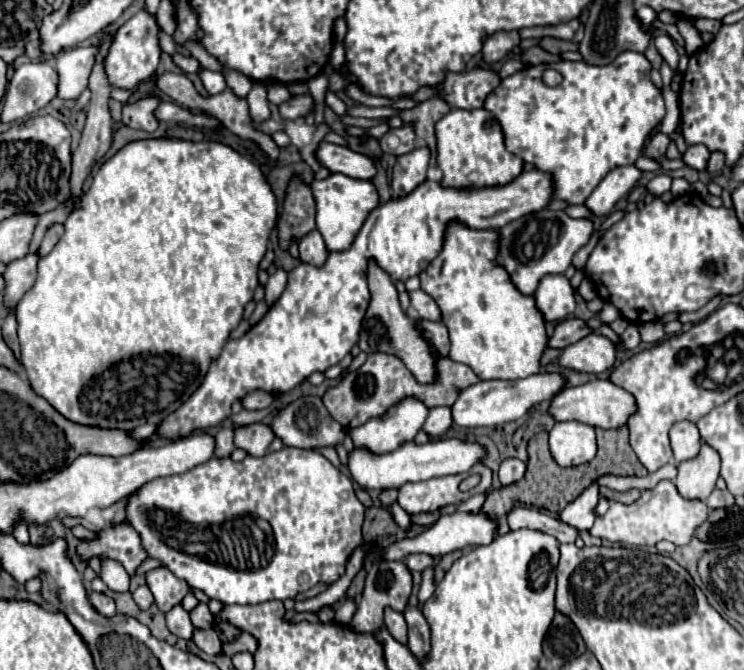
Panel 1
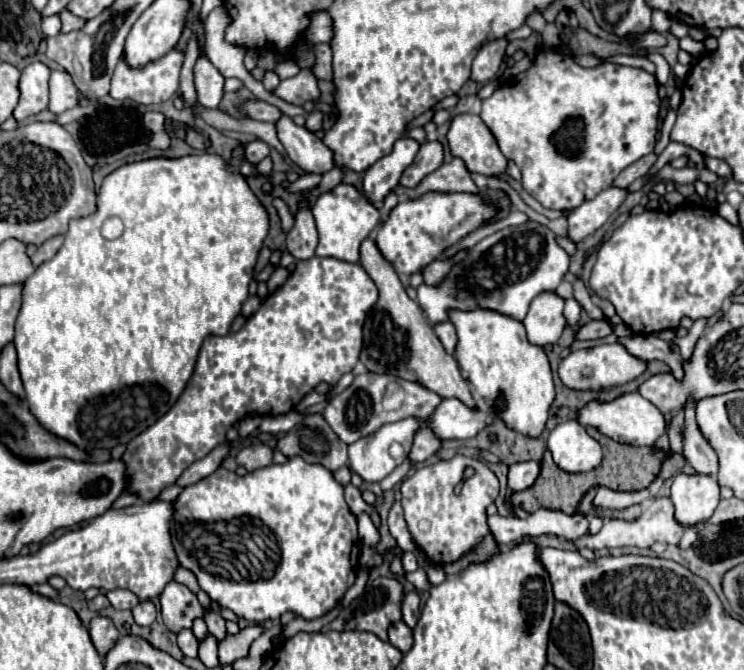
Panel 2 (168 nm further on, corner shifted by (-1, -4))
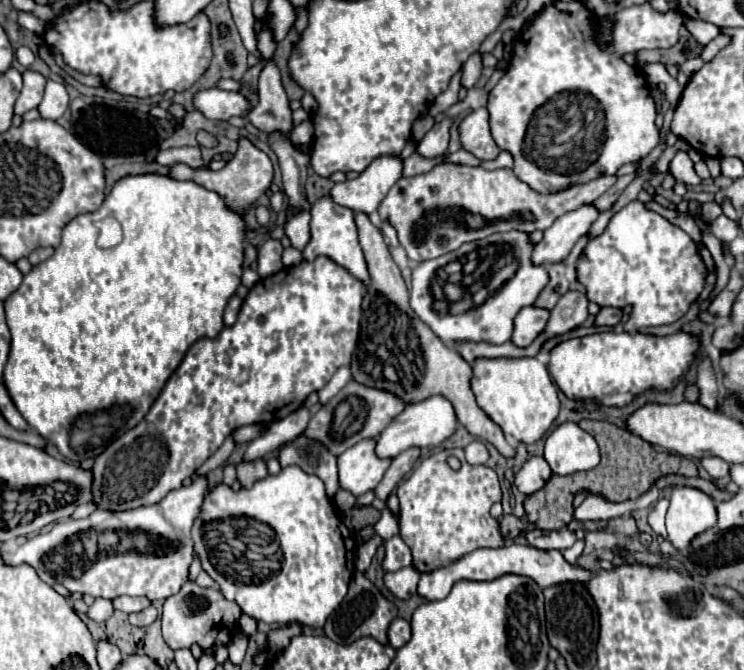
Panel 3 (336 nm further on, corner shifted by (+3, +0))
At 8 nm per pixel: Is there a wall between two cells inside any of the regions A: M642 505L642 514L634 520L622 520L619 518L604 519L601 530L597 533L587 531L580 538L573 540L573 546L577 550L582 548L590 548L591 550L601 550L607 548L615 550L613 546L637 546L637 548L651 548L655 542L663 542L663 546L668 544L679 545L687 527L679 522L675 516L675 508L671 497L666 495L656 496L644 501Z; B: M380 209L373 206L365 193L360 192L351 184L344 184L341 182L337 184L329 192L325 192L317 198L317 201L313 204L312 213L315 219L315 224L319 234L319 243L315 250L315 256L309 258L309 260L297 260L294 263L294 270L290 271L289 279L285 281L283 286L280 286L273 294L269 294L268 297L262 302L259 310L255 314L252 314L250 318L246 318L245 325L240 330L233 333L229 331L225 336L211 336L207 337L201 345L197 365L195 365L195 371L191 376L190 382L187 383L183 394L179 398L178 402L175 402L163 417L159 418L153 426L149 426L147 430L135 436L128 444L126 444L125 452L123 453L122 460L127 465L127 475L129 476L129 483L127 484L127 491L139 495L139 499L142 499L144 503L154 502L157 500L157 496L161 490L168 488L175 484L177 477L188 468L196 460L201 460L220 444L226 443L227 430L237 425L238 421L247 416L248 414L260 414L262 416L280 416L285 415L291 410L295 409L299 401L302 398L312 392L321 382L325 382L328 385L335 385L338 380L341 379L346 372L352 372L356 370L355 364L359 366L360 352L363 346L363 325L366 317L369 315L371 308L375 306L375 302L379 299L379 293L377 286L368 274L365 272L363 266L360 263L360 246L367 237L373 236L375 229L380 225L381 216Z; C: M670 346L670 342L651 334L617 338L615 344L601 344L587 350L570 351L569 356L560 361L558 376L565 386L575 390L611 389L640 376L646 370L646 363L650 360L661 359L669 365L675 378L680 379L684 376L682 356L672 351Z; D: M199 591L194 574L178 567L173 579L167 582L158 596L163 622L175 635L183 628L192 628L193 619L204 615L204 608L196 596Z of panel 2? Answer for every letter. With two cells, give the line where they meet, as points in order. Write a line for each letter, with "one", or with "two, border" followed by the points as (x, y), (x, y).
A: one
B: two, border (315, 256), (331, 256), (359, 263)
C: two, border (617, 343), (628, 353), (646, 362)
D: two, border (173, 579), (183, 583), (195, 595)

